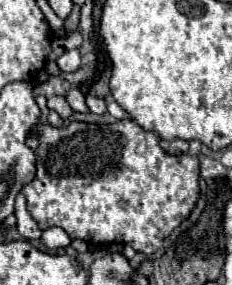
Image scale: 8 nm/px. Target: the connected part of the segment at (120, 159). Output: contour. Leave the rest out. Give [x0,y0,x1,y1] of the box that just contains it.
[22,120,200,256]

